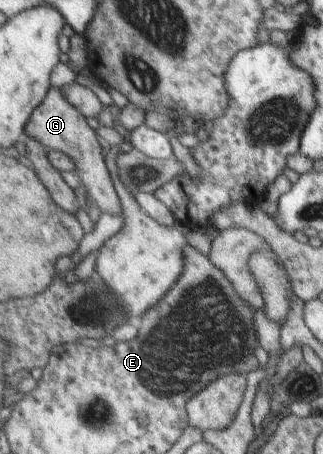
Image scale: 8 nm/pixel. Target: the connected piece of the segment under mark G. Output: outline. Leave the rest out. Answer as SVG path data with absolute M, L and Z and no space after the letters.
M51 86L45 100L33 113L25 131L30 138L39 141L46 149L68 154L73 159L77 165L75 175L80 179L82 190L89 195L89 206L104 214L122 214L122 203L116 193L110 171L104 163L105 155L97 133L86 123L86 118L78 109L66 99L61 88Z

